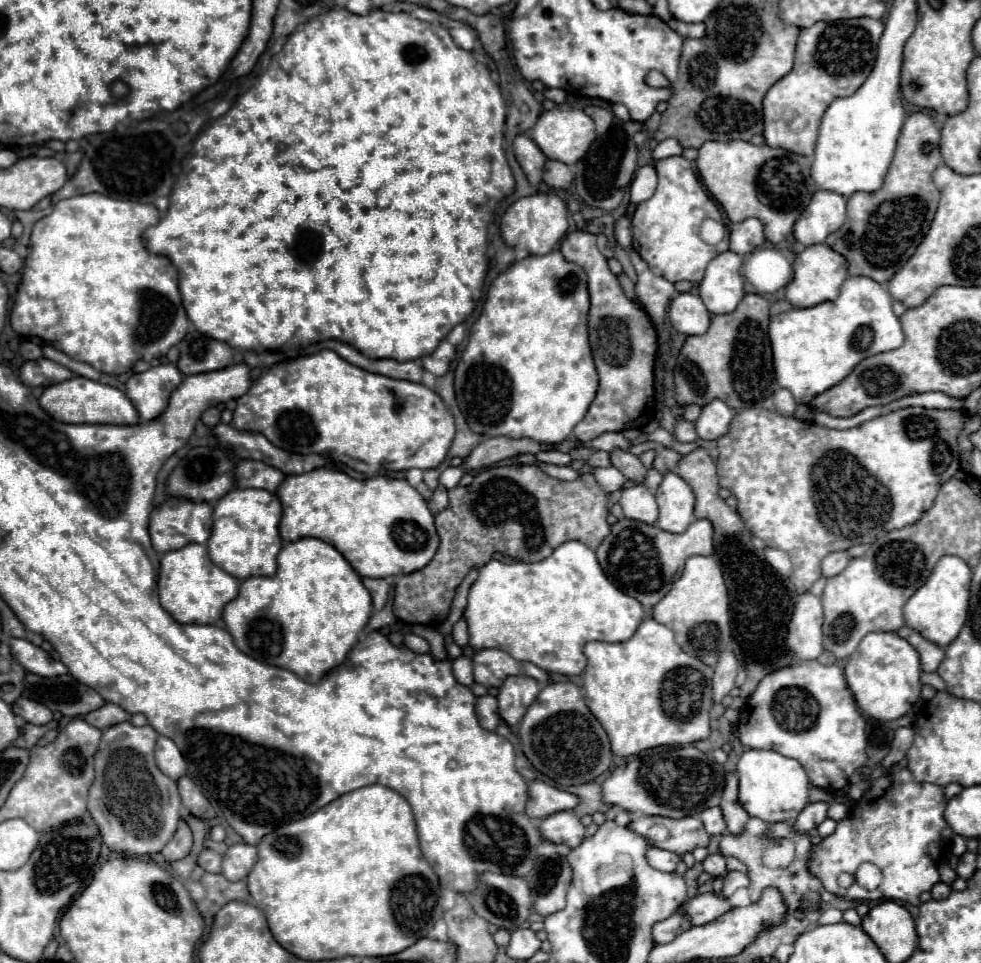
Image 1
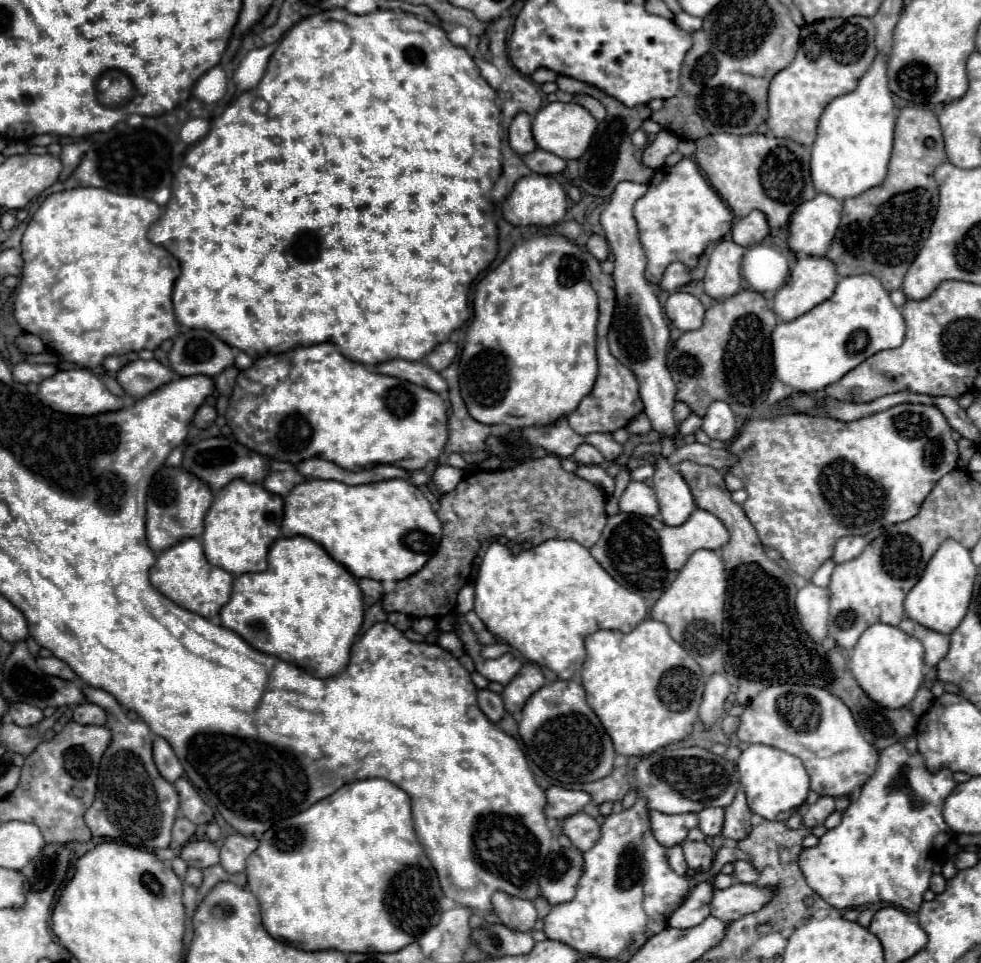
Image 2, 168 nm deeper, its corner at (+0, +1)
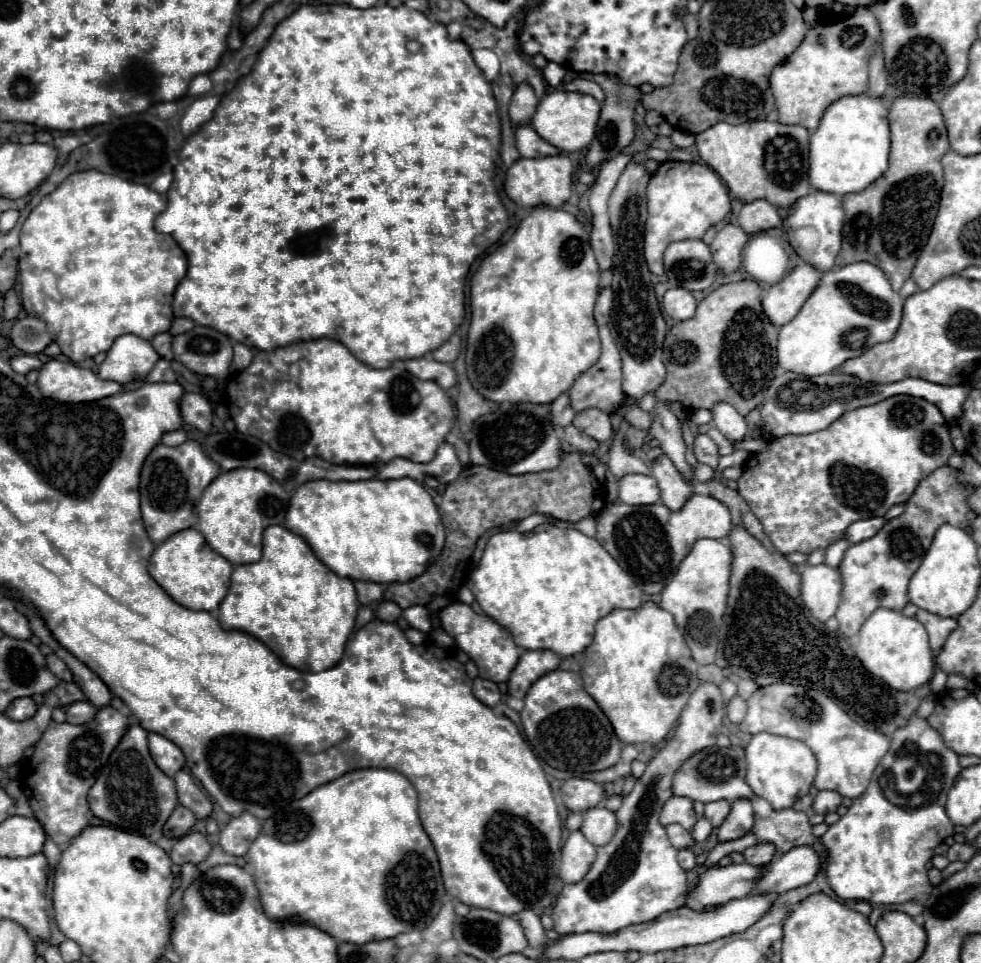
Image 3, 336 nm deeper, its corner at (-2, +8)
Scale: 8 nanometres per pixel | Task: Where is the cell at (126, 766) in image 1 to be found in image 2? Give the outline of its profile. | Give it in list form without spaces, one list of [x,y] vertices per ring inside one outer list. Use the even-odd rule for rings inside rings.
[[[83,686],[87,702],[101,706],[107,712],[107,728],[113,732],[113,740],[105,750],[99,766],[99,784],[93,806],[85,814],[85,822],[93,836],[121,840],[125,844],[157,850],[167,848],[171,842],[171,828],[179,810],[179,798],[165,778],[155,768],[151,756],[153,732],[143,720],[129,720],[121,712],[121,704],[105,690]]]

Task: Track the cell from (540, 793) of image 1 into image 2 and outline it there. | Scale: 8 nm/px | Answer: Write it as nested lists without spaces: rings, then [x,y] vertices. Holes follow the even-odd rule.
[[[551,786],[547,790],[547,818],[567,818],[581,812],[591,802],[591,796],[581,790],[567,790],[561,786]]]

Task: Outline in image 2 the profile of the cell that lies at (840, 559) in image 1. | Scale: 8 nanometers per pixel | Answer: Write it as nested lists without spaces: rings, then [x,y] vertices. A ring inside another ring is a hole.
[[[845,536],[845,538],[841,538],[835,544],[833,560],[837,564],[847,562],[847,560],[853,560],[853,558],[857,558],[863,552],[865,546],[867,546],[867,538],[865,536]]]

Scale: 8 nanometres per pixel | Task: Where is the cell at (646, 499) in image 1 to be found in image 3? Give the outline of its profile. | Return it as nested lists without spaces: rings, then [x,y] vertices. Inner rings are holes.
[[[625,475],[619,479],[619,499],[627,505],[653,505],[659,501],[659,487],[651,475]]]

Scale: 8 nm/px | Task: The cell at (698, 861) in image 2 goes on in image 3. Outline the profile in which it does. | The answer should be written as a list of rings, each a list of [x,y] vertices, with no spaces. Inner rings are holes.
[[[675,823],[675,825],[667,825],[665,831],[667,831],[669,841],[671,841],[671,845],[673,845],[675,849],[685,849],[685,847],[691,849],[691,847],[695,845],[693,835],[691,835],[689,831],[685,831],[683,827],[679,827],[677,823]]]

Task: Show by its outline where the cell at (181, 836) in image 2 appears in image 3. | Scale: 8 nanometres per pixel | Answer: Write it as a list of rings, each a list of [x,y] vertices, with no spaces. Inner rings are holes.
[[[177,805],[175,811],[171,813],[171,817],[167,819],[165,827],[163,827],[163,835],[171,837],[171,839],[179,839],[191,831],[195,821],[197,821],[195,815],[191,811],[187,811],[187,807]]]

